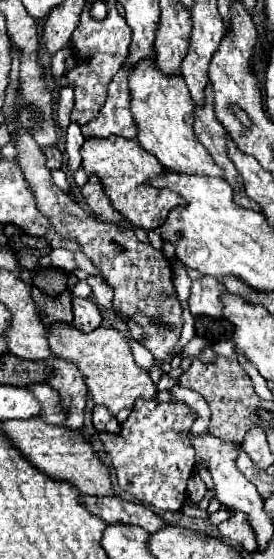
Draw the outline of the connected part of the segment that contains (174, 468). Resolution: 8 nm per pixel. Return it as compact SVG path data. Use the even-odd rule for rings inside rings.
M139 399L127 421L121 423L121 433L101 435L119 487L147 507L181 511L187 499L187 479L195 469L195 449L187 435L195 419L197 415L181 401L161 403L155 399Z

